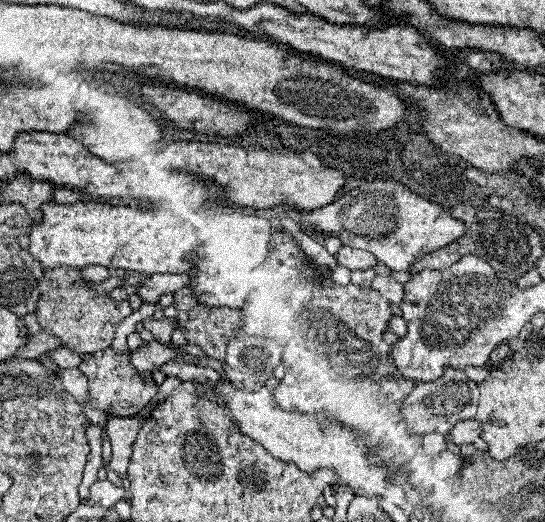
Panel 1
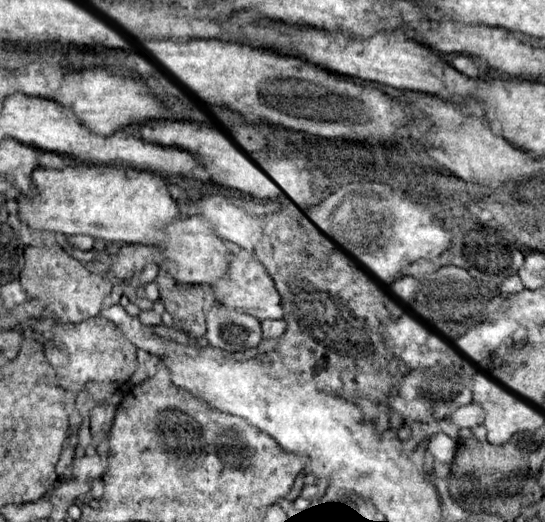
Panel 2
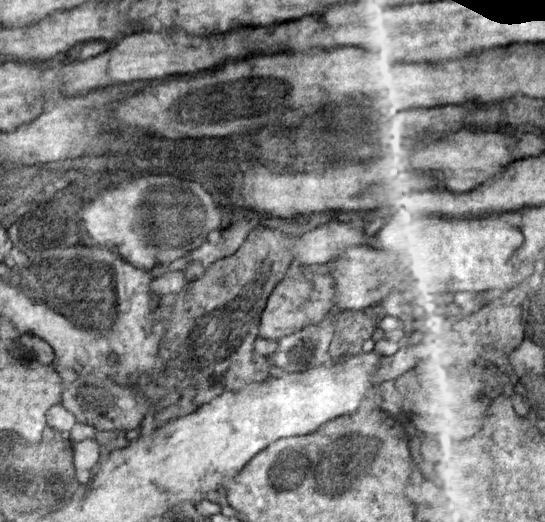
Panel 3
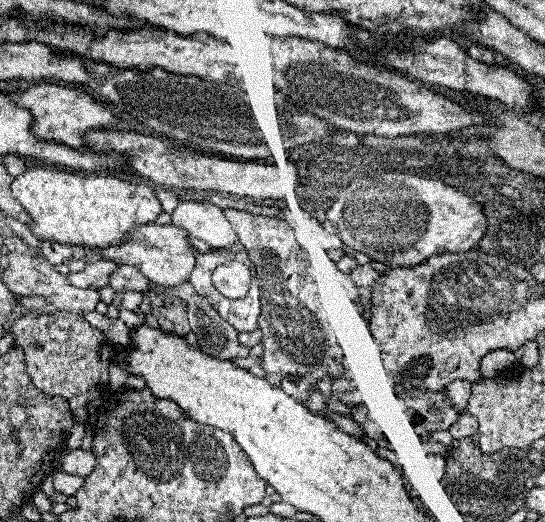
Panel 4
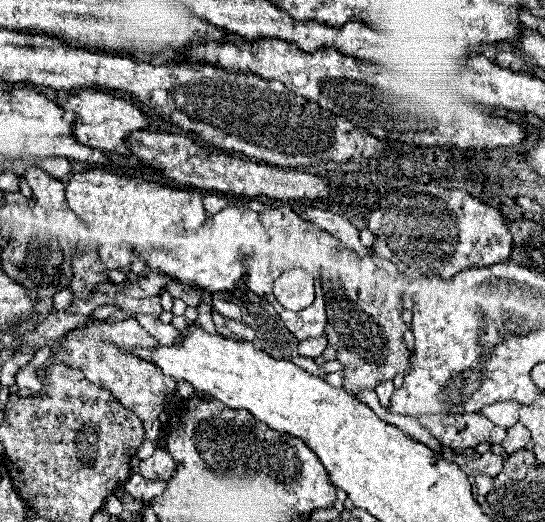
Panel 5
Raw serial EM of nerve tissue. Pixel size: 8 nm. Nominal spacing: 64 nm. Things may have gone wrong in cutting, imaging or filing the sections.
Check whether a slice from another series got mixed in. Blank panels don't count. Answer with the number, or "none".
none

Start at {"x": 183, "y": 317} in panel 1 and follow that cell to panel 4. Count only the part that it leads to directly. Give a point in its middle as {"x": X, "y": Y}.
{"x": 172, "y": 316}

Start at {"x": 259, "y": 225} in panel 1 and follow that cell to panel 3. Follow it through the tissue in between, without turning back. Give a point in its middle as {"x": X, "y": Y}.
{"x": 327, "y": 241}

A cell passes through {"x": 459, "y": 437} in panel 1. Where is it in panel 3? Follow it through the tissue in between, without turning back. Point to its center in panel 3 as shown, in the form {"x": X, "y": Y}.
{"x": 57, "y": 418}

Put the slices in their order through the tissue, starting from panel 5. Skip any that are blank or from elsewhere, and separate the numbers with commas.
5, 4, 3, 2, 1

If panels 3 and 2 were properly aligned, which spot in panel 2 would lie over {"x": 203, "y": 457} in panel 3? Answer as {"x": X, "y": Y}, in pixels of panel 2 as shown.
{"x": 322, "y": 442}

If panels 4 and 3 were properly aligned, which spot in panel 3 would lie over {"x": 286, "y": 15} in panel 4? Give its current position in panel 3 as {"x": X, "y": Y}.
{"x": 293, "y": 34}

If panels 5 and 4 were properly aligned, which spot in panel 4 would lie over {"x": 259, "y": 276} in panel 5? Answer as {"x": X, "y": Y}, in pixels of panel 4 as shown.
{"x": 199, "y": 266}

